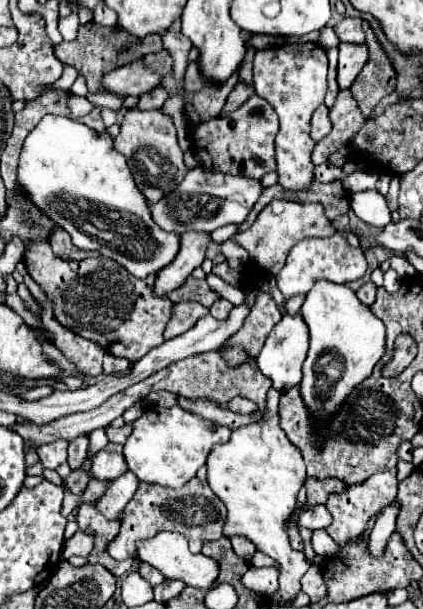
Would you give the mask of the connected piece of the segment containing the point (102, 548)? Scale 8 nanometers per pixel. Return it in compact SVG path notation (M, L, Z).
M86 503L82 505L78 511L76 511L76 521L78 521L78 529L80 531L86 531L90 535L94 535L94 549L92 553L88 555L88 563L100 563L102 567L106 567L112 575L116 577L122 577L130 567L132 567L132 559L126 559L126 561L116 561L108 555L108 543L112 541L112 537L118 535L118 529L120 529L120 523L112 521L112 519L106 519L102 513L96 511L96 507L92 503Z

